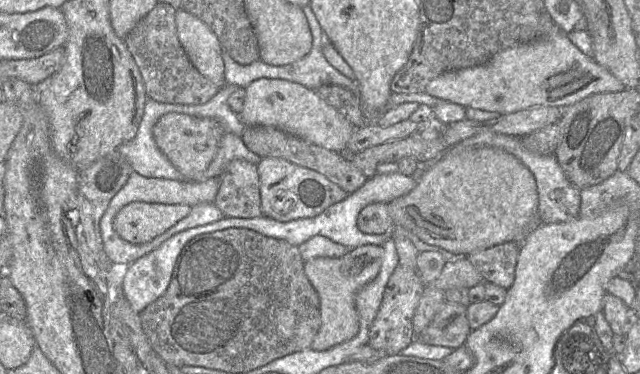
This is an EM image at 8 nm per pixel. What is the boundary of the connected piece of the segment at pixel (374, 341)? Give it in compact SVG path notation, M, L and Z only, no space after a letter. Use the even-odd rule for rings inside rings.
M392 234L391 239L395 244L398 263L388 280L381 305L370 326L367 344L374 349L383 350L388 355L396 355L415 339L413 317L426 285L418 275L416 260L419 251L413 243L406 237Z

